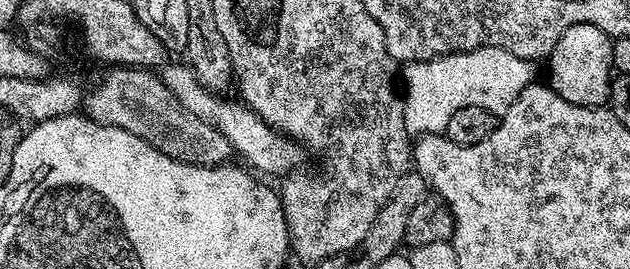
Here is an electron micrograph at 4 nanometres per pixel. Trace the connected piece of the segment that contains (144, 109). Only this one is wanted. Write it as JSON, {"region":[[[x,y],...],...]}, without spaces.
{"region":[[[114,68],[110,75],[84,98],[84,110],[96,122],[104,122],[109,126],[124,128],[155,146],[156,149],[172,156],[181,162],[192,162],[197,166],[220,166],[232,154],[232,147],[227,138],[218,129],[204,120],[200,120],[192,112],[183,110],[175,100],[170,89],[162,83],[157,73],[146,68]]]}

